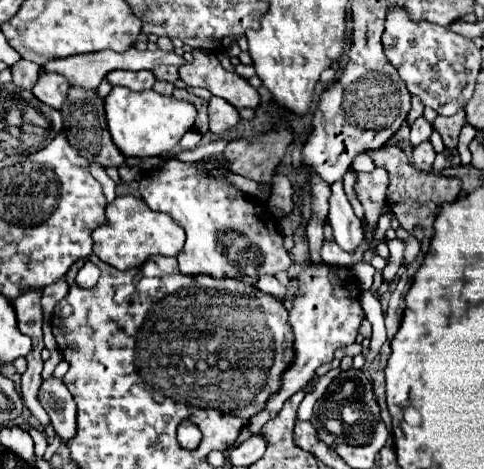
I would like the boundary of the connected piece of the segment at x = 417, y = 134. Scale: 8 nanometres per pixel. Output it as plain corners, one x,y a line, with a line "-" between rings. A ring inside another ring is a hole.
423,116
417,118
417,120
411,124
411,144
417,146
417,144
429,140
431,132
433,132
433,126
431,126

